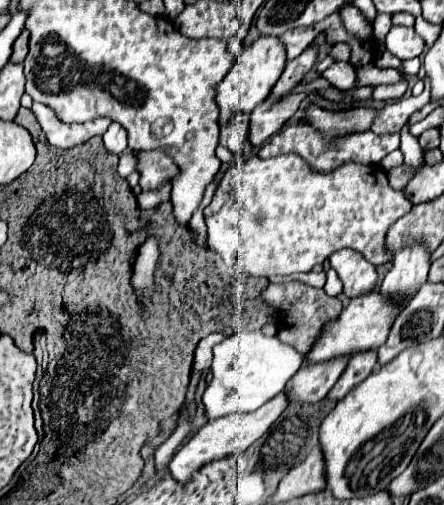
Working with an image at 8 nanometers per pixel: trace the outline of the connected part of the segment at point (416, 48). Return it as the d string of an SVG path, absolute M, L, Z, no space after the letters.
M392 25L392 29L386 35L386 47L398 59L410 59L410 57L418 57L422 53L424 39L420 35L416 35L416 31L410 27Z

